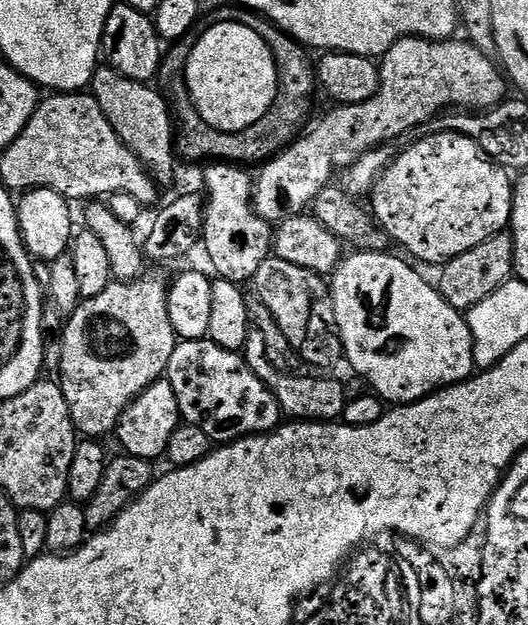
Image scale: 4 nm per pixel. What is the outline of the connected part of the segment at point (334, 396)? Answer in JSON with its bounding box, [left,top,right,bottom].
[244,331,348,423]

